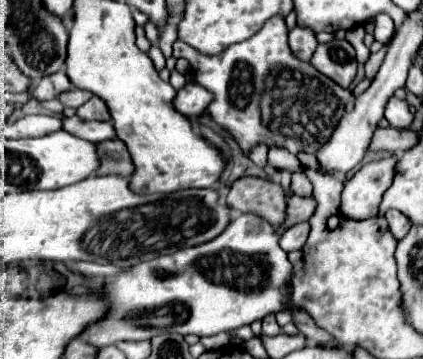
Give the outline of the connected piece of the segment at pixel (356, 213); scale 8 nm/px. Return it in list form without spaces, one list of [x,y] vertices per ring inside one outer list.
[[[386,157],[374,163],[366,163],[360,167],[360,171],[346,181],[346,187],[342,191],[342,207],[340,213],[350,219],[366,219],[376,217],[380,199],[384,191],[392,185],[394,179],[394,167],[398,157]]]

